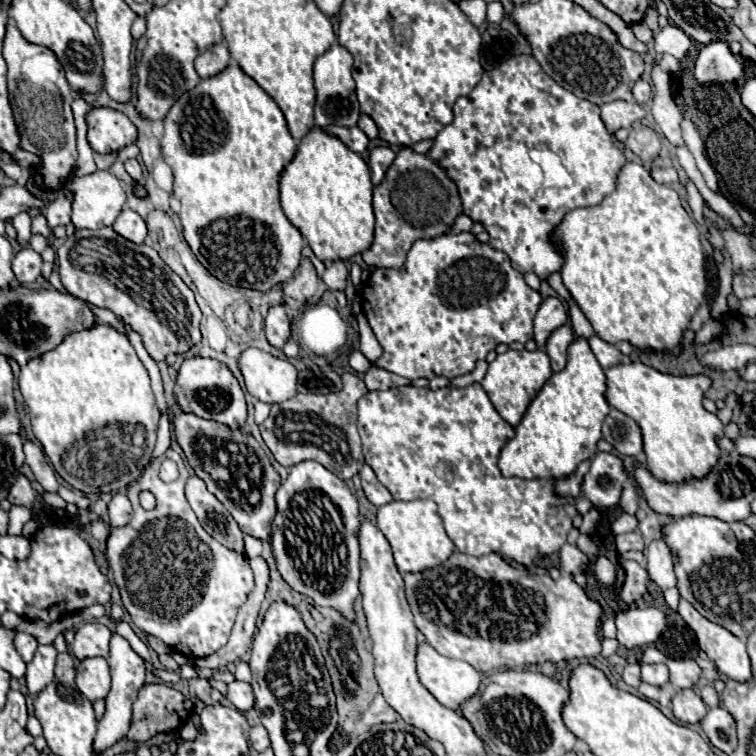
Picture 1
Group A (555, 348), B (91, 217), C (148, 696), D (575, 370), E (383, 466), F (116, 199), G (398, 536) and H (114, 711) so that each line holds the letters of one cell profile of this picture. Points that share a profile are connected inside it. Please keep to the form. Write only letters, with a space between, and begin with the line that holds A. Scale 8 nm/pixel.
A
B F
C
D
E
G
H

